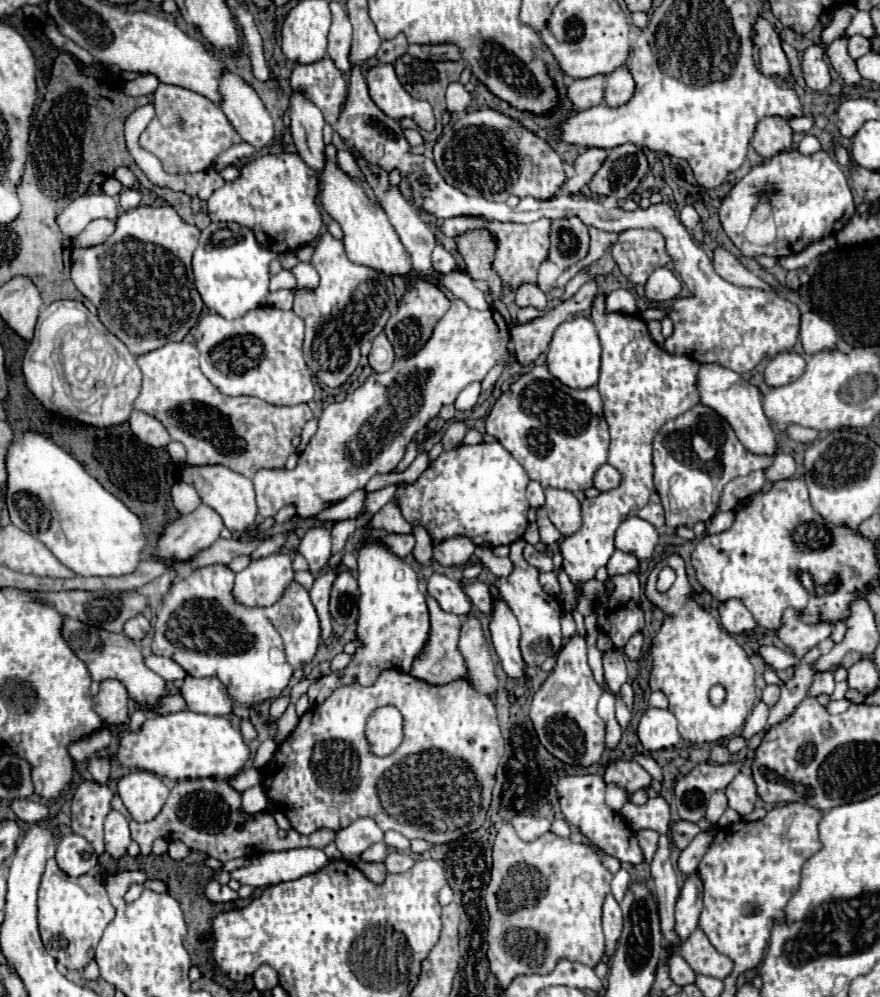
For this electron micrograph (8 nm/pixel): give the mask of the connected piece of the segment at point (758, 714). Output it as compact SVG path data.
M758 701L756 707L754 707L754 711L750 713L746 725L744 725L742 735L746 739L750 739L754 733L758 733L758 731L762 731L766 727L766 719L768 719L768 705L764 701Z

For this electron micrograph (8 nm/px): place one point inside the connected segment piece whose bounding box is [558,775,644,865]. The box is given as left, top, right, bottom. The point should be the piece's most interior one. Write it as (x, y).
(581, 796)

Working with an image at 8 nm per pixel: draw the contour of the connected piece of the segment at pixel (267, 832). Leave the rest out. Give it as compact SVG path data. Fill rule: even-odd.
M186 779L176 783L160 815L148 823L136 823L134 819L130 819L130 831L132 839L140 845L142 855L150 855L150 847L156 837L166 837L180 839L192 851L204 851L222 863L236 857L254 857L268 851L286 851L296 847L324 849L330 841L334 841L334 833L330 829L320 829L312 835L300 835L298 831L290 829L288 837L280 839L278 825L272 813L260 811L256 815L244 817L240 807L240 793L226 781L216 779Z

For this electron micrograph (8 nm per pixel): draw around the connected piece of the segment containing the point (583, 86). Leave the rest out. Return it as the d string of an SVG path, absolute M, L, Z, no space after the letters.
M594 75L588 79L574 79L568 85L568 97L574 109L590 109L604 103L604 75Z

